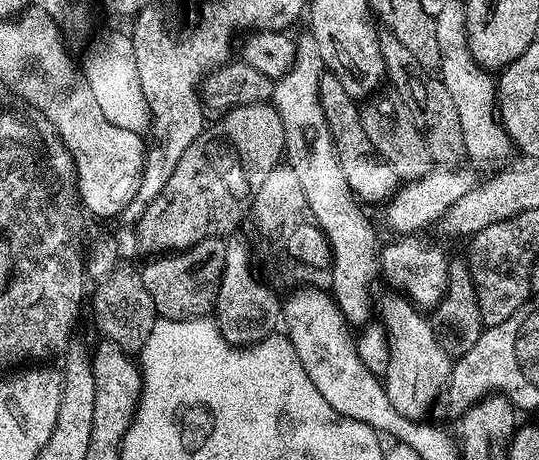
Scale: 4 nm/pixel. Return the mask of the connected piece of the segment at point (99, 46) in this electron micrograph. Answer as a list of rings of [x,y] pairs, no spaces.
[[[129,33],[110,34],[106,39],[96,39],[87,48],[86,59],[81,59],[80,65],[100,112],[104,112],[104,120],[108,120],[108,124],[116,124],[116,128],[128,128],[128,132],[142,134],[148,126],[148,111],[144,92],[138,83],[136,52]]]

